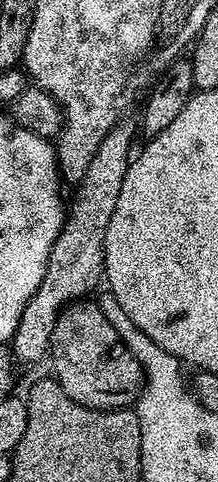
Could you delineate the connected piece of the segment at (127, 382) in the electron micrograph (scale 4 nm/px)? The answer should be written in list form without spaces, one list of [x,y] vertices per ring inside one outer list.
[[[93,299],[76,300],[65,308],[52,326],[48,364],[54,367],[53,379],[80,406],[89,408],[130,408],[142,392],[144,377],[137,358],[126,349],[112,322],[104,318]]]

